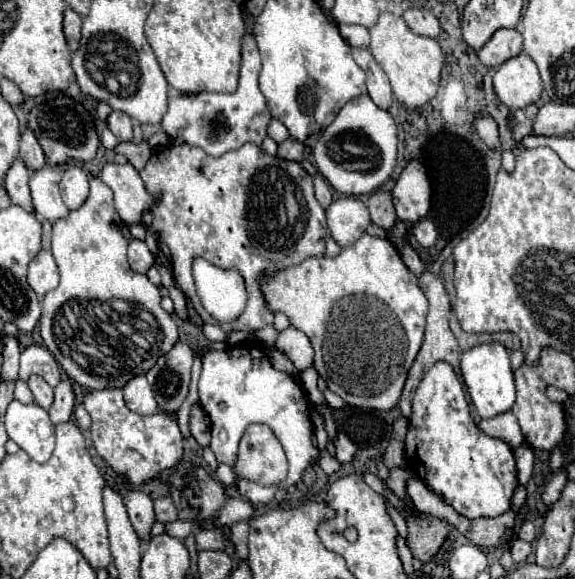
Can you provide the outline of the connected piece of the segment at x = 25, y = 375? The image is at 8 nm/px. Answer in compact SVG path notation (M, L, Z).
M30 346L20 356L20 380L28 380L32 374L42 376L50 386L60 382L60 364L42 346Z

